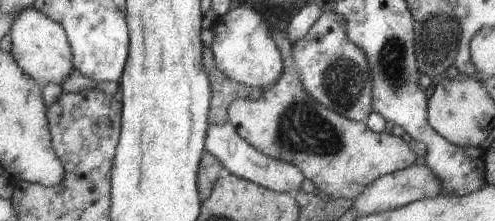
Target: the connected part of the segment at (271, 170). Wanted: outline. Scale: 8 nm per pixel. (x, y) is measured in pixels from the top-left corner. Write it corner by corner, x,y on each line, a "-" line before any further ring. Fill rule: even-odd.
224,122
221,125
207,123
203,150
206,153
212,153
212,156
220,161
222,167
226,168
229,174
252,181
254,184
259,184
271,191
294,194
302,184
303,173
300,172
299,168
296,168
296,165
273,159
252,148
252,145
249,145
237,133
235,127
229,122

